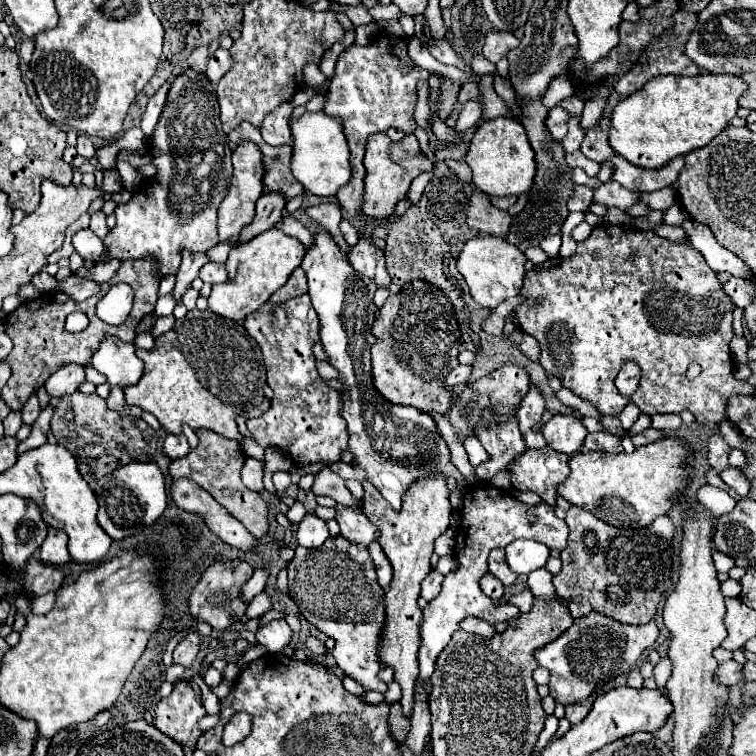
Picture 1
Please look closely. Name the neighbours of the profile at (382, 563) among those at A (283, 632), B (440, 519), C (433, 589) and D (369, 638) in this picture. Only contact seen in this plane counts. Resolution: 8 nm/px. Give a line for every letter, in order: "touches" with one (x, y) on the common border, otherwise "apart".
A: apart
B: touches (389, 561)
C: apart
D: touches (375, 570)

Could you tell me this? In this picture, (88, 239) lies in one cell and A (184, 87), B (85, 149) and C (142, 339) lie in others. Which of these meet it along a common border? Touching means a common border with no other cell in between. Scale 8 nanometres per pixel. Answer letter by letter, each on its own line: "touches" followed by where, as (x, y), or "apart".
A: touches (103, 252)
B: apart
C: apart

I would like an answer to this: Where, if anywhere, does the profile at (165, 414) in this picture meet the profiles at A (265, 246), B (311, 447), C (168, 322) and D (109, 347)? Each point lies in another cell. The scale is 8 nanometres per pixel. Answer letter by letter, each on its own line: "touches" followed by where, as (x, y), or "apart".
A: touches (224, 316)
B: touches (258, 346)
C: touches (167, 330)
D: touches (142, 371)

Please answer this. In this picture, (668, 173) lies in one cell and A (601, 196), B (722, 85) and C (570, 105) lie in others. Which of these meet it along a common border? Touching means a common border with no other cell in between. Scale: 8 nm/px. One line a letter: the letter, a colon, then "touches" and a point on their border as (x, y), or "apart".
A: touches (626, 186)
B: touches (647, 168)
C: apart

